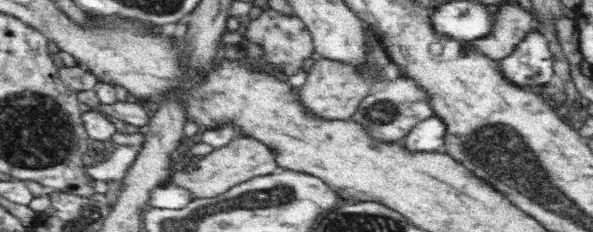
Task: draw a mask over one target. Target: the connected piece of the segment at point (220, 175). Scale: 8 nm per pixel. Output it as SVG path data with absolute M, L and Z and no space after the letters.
M240 135L231 143L215 149L211 153L201 157L192 164L184 164L175 168L169 178L171 183L187 189L193 195L193 199L213 198L227 192L232 186L247 182L251 178L273 174L278 171L277 161L273 149L263 146L251 136Z

